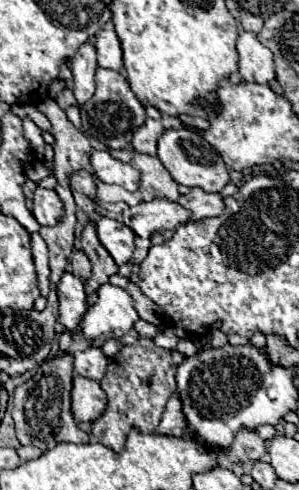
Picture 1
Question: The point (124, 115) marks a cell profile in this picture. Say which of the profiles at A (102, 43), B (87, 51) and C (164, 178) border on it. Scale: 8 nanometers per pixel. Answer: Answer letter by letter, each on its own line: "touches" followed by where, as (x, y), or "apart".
A: touches (110, 69)
B: touches (95, 87)
C: touches (117, 148)

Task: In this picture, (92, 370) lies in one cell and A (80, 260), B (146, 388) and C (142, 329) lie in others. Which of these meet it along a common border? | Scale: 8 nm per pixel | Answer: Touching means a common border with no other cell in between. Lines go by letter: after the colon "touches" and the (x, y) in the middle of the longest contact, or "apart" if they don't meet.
A: apart
B: touches (105, 369)
C: apart

